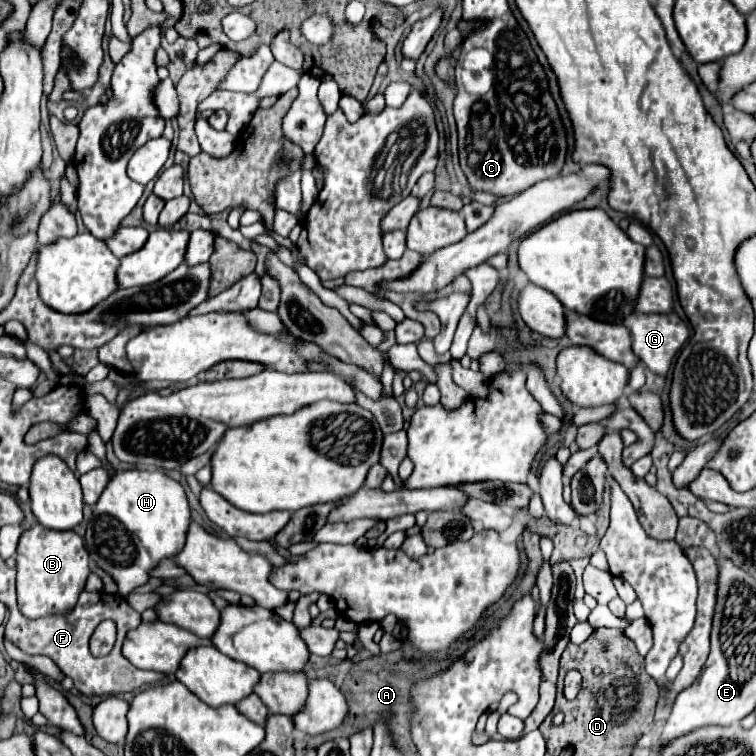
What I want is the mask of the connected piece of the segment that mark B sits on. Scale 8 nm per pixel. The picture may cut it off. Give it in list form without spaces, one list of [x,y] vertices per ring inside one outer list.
[[[36,524],[20,536],[18,552],[18,608],[26,618],[42,618],[48,614],[66,614],[74,608],[80,592],[86,586],[86,578],[90,574],[88,552],[84,548],[84,540],[74,532],[58,532],[48,530]]]

